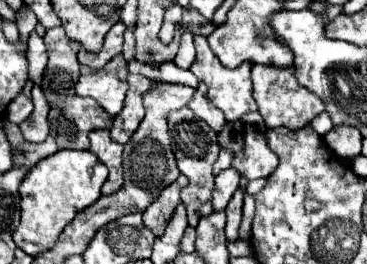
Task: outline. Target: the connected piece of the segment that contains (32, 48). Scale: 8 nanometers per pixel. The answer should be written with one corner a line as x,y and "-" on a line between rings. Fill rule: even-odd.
36,32
30,34
28,38
28,52
26,52
26,60
28,60
28,76
32,82
40,82
46,62
48,62
48,52
44,46
44,40
40,36
36,36

